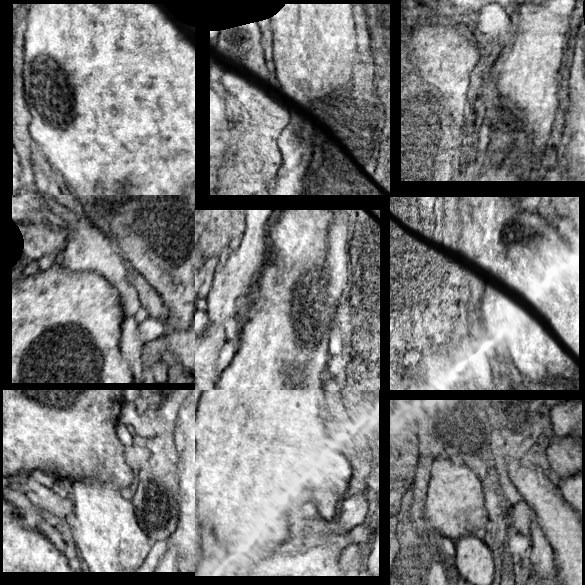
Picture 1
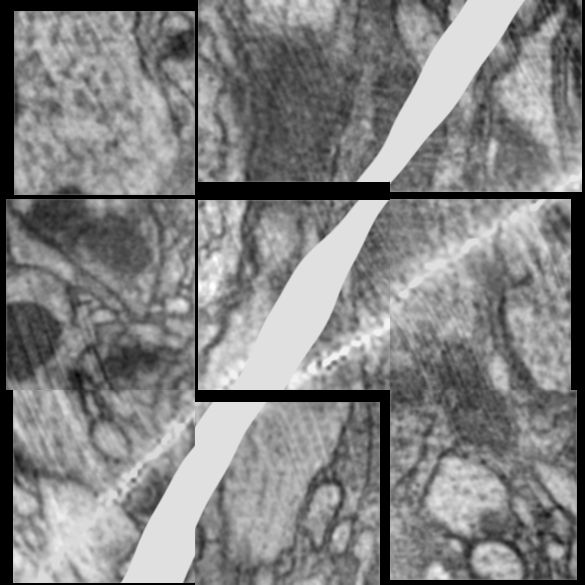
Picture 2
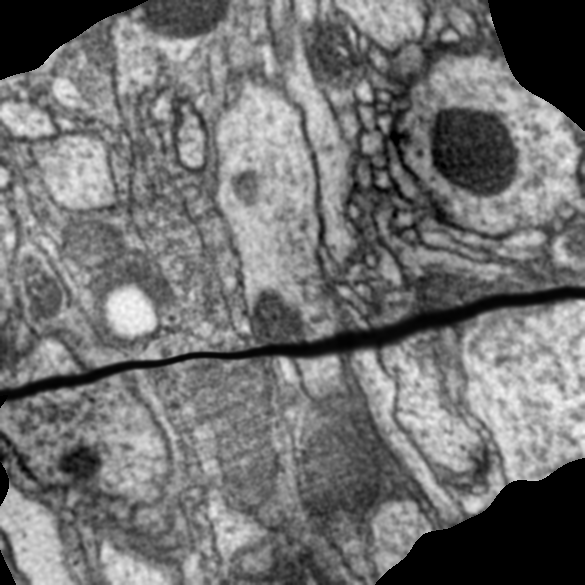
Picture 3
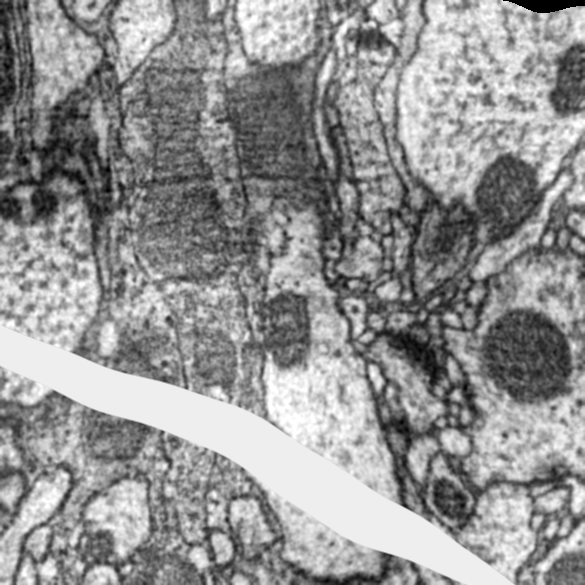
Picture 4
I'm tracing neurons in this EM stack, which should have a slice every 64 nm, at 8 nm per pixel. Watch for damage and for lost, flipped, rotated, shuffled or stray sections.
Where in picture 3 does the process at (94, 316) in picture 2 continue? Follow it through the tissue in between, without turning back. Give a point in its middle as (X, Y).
(401, 220)

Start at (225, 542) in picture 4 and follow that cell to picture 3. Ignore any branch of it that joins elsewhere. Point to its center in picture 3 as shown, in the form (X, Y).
(161, 108)

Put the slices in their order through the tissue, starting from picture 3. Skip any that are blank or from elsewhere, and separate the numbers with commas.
3, 1, 2, 4

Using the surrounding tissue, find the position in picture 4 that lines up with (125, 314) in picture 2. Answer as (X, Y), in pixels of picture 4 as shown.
(427, 308)

